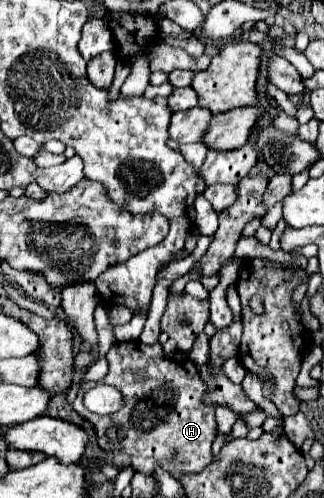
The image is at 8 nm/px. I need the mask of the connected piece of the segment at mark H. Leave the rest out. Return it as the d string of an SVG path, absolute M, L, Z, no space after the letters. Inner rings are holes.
M139 340L131 342L115 342L107 352L109 372L101 380L103 384L115 386L123 394L123 408L109 416L97 416L89 412L83 404L83 396L93 384L83 384L73 402L73 408L87 420L93 422L97 430L99 446L111 452L125 452L131 456L153 456L163 462L163 468L177 478L183 472L199 472L211 460L211 444L217 438L217 420L215 406L205 404L207 384L201 380L197 366L183 352L165 354L163 346L143 344ZM111 426L119 426L125 430L121 442L107 442L107 430ZM173 450L177 452L173 460Z

